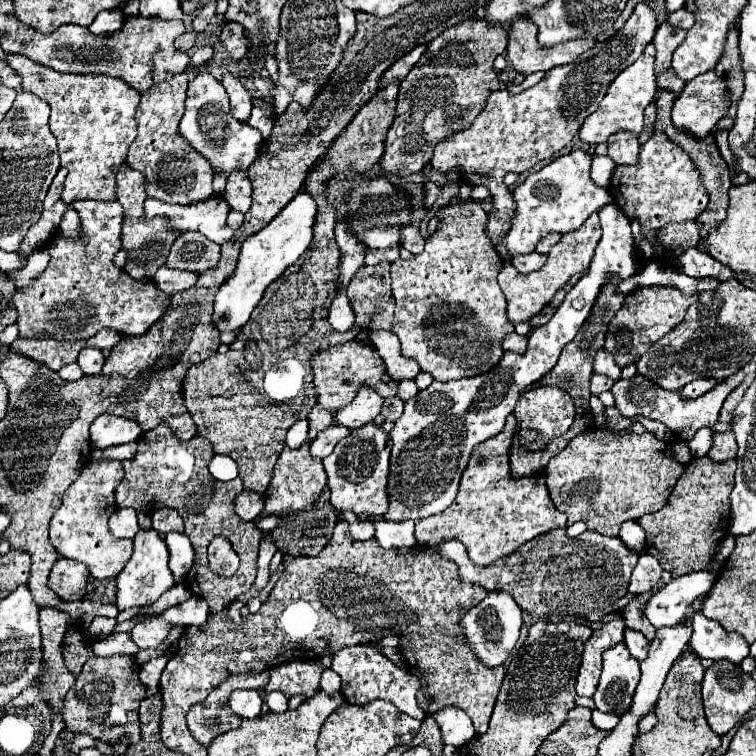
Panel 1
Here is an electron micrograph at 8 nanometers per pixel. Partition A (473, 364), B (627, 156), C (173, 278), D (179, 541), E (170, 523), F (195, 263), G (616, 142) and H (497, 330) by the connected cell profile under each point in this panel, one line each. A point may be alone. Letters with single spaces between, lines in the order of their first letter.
A H
B G
C
D
E
F

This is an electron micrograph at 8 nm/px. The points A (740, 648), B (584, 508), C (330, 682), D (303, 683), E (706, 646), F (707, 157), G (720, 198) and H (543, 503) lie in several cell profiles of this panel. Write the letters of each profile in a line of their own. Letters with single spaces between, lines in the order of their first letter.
A E
B
C
D
F G
H

